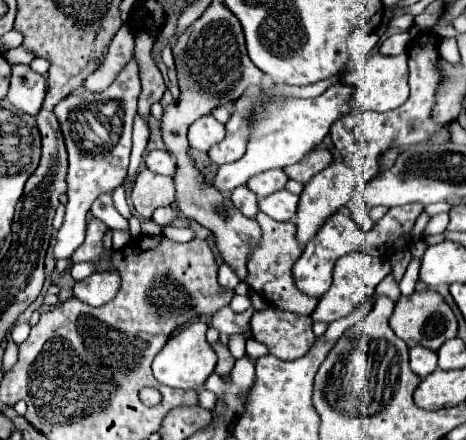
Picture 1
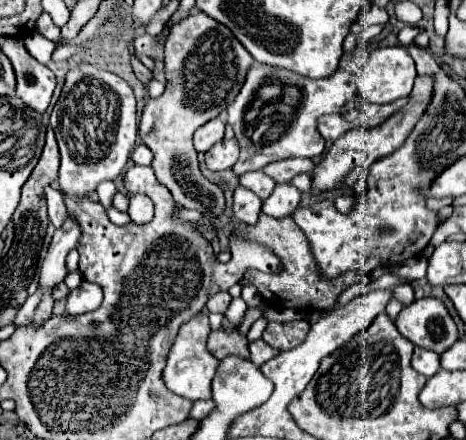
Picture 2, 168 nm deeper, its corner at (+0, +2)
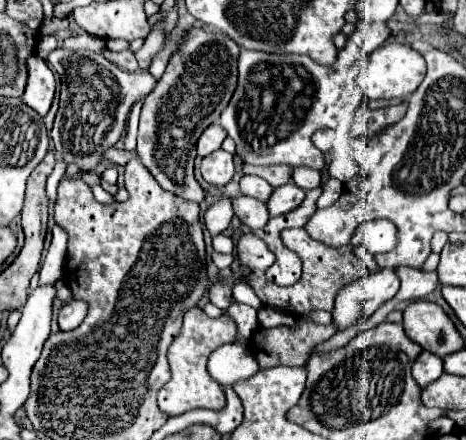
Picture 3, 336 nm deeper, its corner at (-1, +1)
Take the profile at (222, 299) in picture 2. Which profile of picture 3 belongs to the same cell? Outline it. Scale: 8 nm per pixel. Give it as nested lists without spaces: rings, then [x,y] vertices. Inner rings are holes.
[[[213,282],[211,284],[209,300],[211,300],[211,304],[215,304],[221,310],[227,310],[235,302],[233,296],[231,296],[231,288],[227,284],[223,284],[223,282]]]

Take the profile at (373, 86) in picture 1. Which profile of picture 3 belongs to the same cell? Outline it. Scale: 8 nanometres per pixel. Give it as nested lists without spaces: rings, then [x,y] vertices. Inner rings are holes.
[[[383,44],[371,54],[367,68],[357,76],[357,84],[363,90],[363,94],[369,96],[371,100],[407,98],[423,82],[425,72],[427,72],[427,68],[425,68],[423,56],[419,52],[415,52],[411,46],[407,46],[407,44]]]

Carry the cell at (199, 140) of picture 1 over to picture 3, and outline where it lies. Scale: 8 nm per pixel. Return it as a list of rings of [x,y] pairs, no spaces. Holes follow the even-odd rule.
[[[217,122],[211,124],[209,128],[205,128],[205,132],[201,134],[201,138],[197,142],[197,154],[199,156],[207,156],[207,154],[219,150],[221,148],[221,142],[225,140],[225,136],[227,136],[225,130]]]

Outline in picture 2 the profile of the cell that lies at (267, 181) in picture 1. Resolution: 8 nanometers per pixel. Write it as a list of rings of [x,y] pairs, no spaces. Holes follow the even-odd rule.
[[[248,171],[248,173],[240,175],[240,185],[254,191],[260,199],[266,199],[272,193],[272,189],[276,187],[276,181],[272,177],[268,177],[264,171]]]

